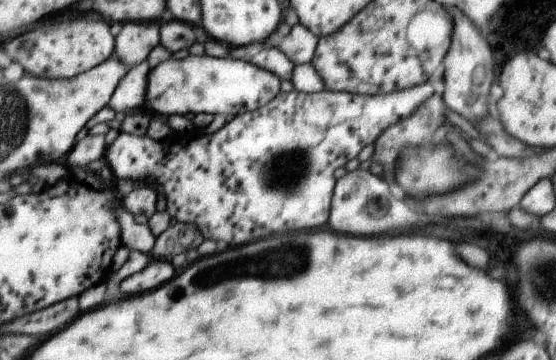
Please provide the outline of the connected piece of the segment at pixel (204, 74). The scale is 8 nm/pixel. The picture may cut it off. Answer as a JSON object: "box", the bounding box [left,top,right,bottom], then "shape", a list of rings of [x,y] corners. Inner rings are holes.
{"box":[144,55,282,116],"shape":[[[210,55],[187,57],[183,60],[175,60],[170,57],[168,60],[158,64],[148,75],[148,97],[144,95],[145,110],[152,111],[161,116],[186,115],[193,113],[210,113],[210,115],[240,115],[248,111],[256,111],[256,107],[266,107],[274,97],[282,91],[282,79],[274,72],[266,71],[246,61],[236,59],[218,59]]]}

